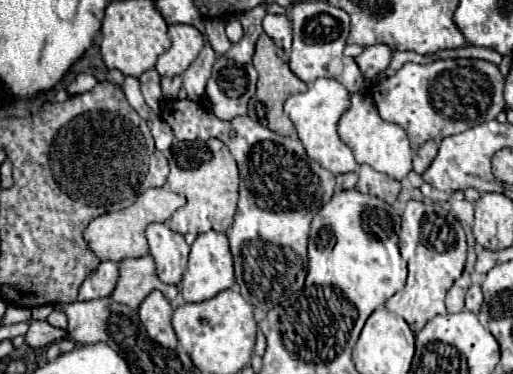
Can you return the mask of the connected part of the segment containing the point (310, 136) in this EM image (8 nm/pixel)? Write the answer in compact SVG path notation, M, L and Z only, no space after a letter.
M319 78L309 86L307 92L295 94L295 96L287 98L287 102L285 102L285 112L291 118L291 122L295 124L299 140L303 142L309 158L319 162L323 168L327 168L335 176L359 170L359 164L355 162L351 150L341 142L341 138L337 134L337 122L343 116L343 112L347 112L349 98L351 98L351 94L343 84L339 84L337 80L331 80L331 78Z

